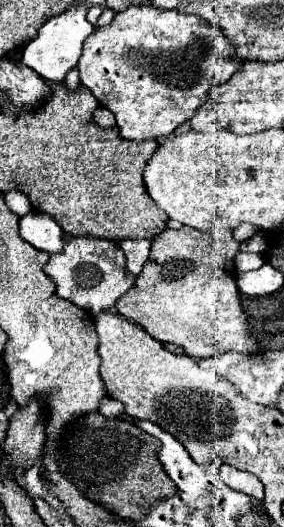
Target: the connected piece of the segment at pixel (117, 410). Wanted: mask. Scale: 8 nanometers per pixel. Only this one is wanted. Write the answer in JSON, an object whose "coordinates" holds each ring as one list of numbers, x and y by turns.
{"coordinates":[[106,397,102,401,102,405,100,405,100,413,104,417,108,417,108,419,116,419,116,417,120,417,124,413,124,405,118,403,118,401,114,401,114,399,110,399,110,397]]}

